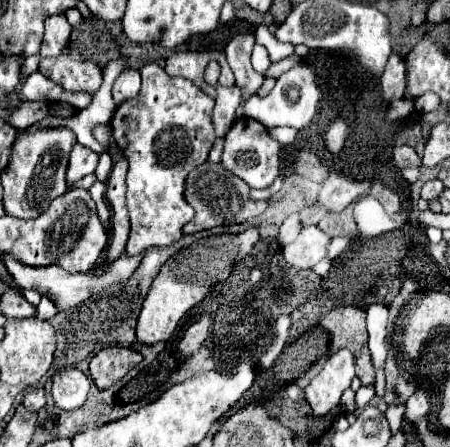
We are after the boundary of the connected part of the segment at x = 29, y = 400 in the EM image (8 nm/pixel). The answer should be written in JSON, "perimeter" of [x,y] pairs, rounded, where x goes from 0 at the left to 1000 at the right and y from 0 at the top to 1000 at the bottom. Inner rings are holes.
{"perimeter":[[[78,868],[69,877],[56,881],[51,890],[51,908],[64,913],[64,917],[91,917],[100,908],[100,881],[96,881],[96,868]]]}

